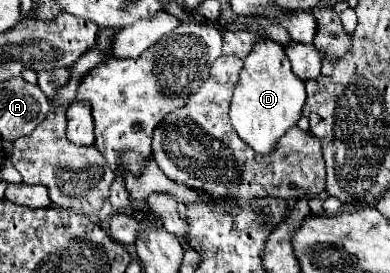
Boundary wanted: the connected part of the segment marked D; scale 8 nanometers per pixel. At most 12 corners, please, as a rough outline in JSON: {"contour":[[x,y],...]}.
{"contour":[[256,40],[240,70],[232,126],[268,154],[300,120],[304,82],[284,48]]}

